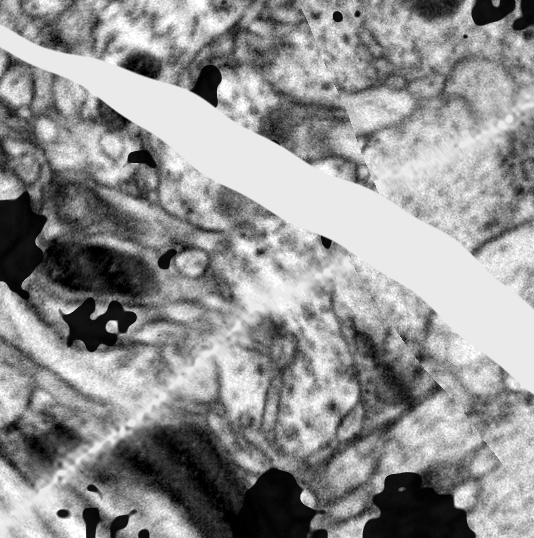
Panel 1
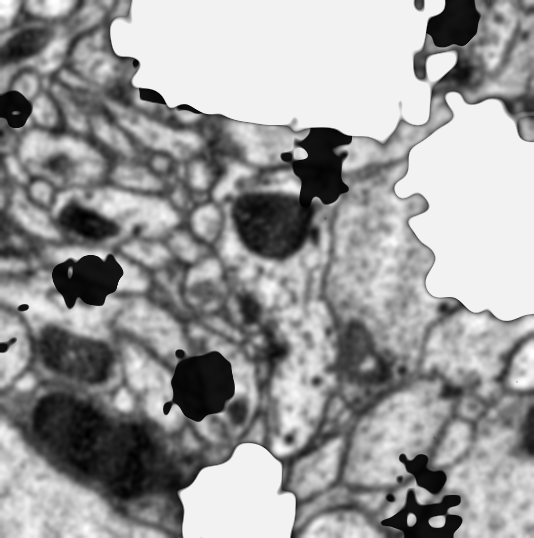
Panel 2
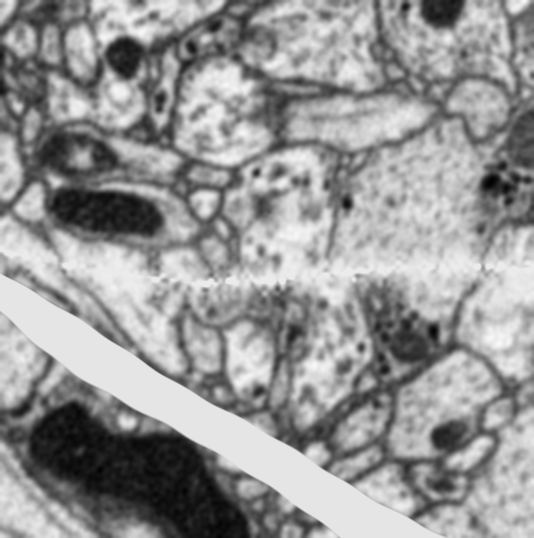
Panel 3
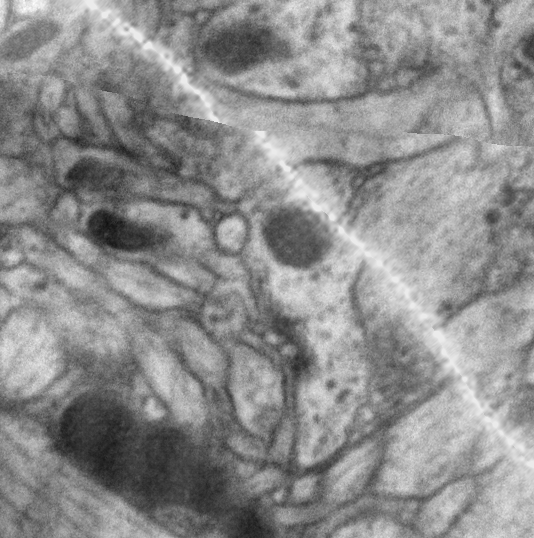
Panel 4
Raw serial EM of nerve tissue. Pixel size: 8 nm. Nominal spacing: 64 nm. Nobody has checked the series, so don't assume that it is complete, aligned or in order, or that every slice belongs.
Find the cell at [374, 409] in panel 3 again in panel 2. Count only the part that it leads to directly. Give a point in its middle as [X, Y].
[309, 475]

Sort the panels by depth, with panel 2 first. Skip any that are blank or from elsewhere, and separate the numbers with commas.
2, 4, 3, 1

